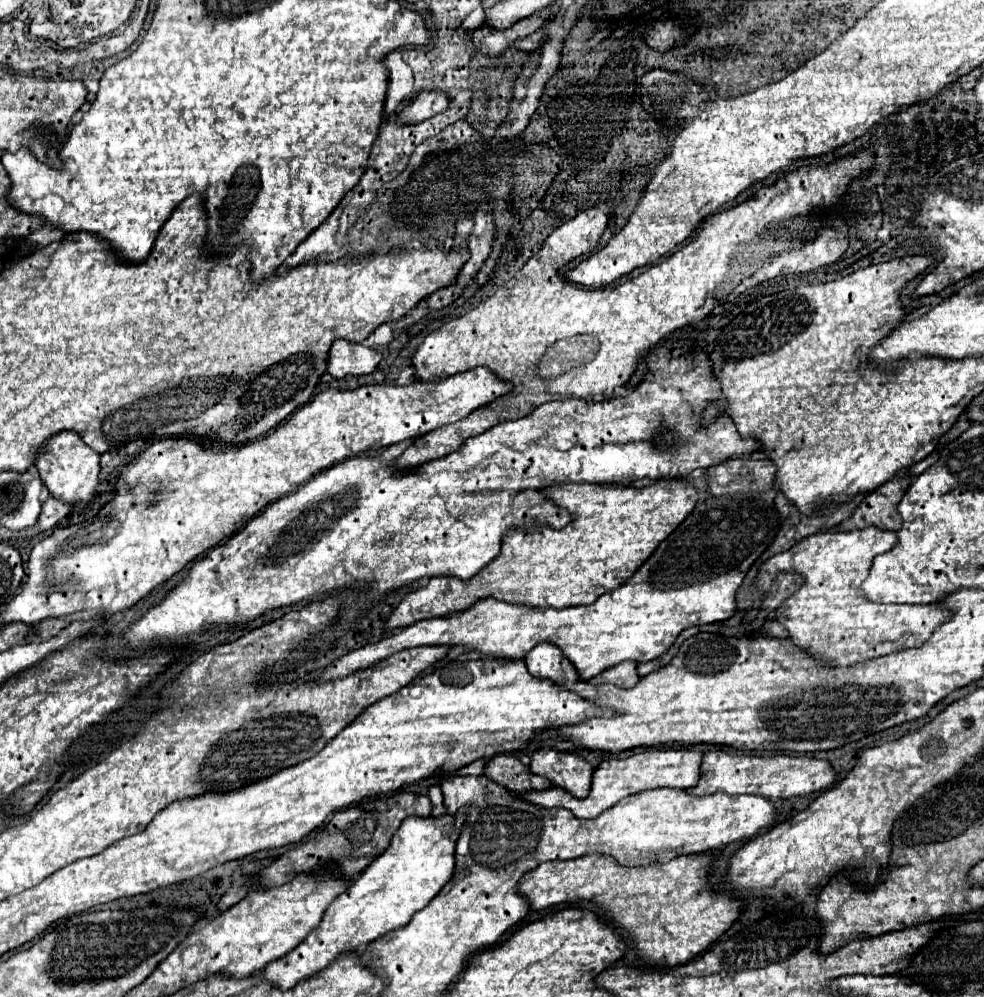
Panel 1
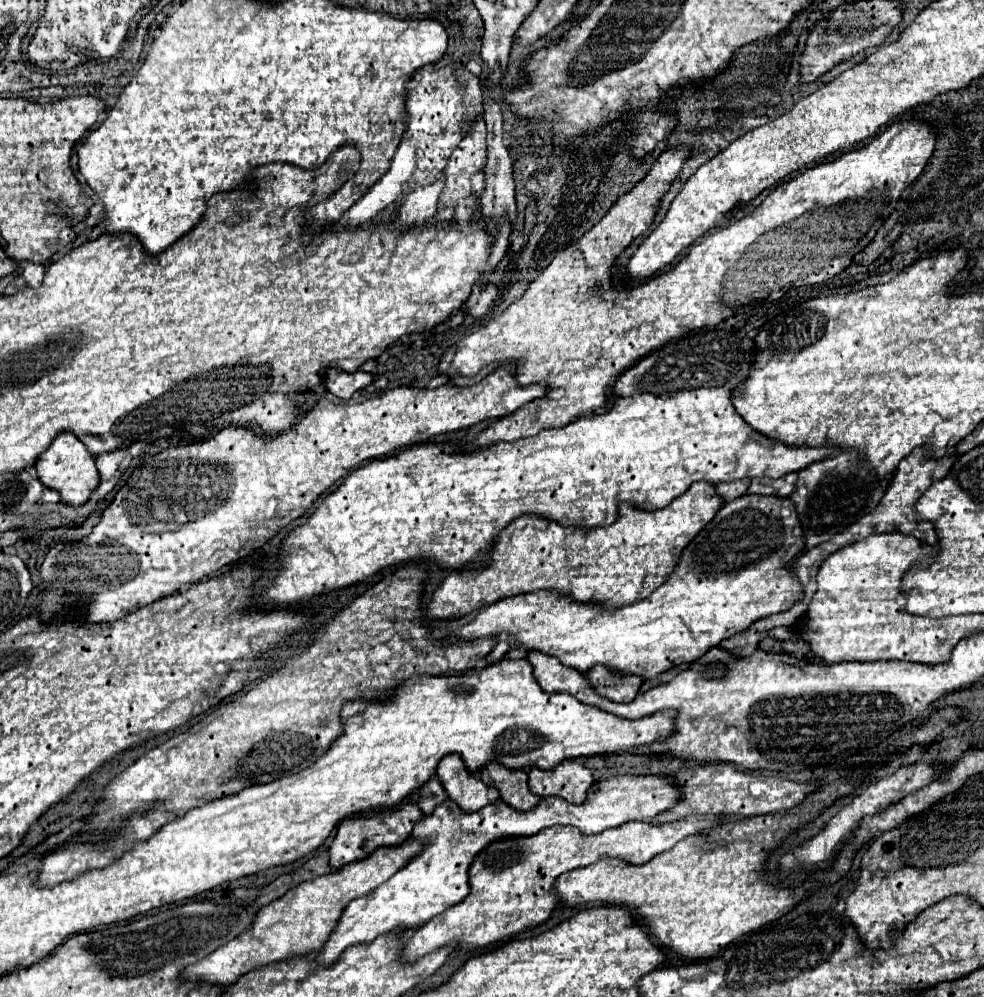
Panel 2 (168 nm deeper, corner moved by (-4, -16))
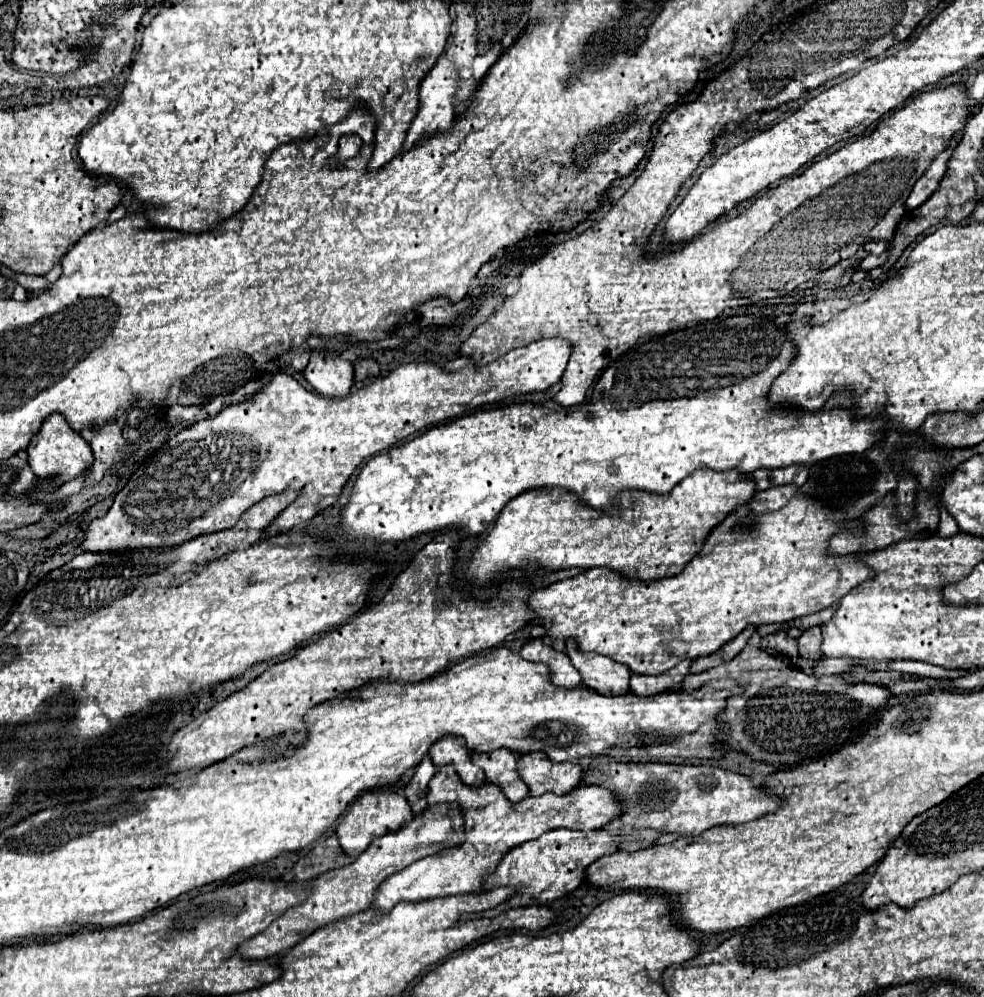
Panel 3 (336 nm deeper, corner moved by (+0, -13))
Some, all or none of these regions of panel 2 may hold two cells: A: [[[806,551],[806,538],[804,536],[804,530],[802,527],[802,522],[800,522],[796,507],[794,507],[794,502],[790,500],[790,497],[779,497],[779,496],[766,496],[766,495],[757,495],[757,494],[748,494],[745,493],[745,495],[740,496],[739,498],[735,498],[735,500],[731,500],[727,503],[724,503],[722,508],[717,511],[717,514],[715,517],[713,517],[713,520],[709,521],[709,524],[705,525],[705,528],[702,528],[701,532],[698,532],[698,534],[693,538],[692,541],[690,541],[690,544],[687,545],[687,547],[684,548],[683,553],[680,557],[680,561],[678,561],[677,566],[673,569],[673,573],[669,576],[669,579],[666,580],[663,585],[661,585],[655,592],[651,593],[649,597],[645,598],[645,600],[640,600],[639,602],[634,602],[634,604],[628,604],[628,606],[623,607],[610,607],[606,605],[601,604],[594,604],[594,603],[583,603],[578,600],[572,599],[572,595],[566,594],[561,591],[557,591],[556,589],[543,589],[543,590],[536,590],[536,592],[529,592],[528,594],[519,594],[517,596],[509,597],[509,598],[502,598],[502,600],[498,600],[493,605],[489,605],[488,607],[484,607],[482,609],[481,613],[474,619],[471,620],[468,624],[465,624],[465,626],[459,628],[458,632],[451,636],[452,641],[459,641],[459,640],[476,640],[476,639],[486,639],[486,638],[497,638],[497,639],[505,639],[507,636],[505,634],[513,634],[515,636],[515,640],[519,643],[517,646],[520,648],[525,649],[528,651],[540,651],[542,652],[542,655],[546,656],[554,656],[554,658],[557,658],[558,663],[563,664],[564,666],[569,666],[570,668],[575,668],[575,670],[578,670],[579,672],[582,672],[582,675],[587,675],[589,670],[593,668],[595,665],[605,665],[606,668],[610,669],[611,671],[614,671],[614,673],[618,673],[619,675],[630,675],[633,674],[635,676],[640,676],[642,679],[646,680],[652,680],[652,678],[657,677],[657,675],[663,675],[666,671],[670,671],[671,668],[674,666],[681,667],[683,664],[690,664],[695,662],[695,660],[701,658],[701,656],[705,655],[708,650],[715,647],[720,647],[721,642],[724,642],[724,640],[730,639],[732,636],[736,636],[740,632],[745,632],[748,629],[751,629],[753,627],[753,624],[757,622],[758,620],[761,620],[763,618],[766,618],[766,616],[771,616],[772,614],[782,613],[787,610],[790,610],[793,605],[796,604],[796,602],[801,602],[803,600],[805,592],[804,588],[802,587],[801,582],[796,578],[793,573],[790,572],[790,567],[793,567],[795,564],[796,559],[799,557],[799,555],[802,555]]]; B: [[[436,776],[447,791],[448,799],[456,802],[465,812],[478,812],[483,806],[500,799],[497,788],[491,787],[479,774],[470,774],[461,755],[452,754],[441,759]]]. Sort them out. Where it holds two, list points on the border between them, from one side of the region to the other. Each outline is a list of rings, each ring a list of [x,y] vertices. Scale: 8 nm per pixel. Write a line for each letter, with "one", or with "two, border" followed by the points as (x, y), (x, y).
A: one
B: one

